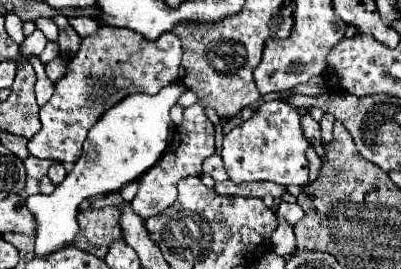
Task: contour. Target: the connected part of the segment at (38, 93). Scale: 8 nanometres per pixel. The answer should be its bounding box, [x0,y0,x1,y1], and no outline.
[29,56,55,107]

